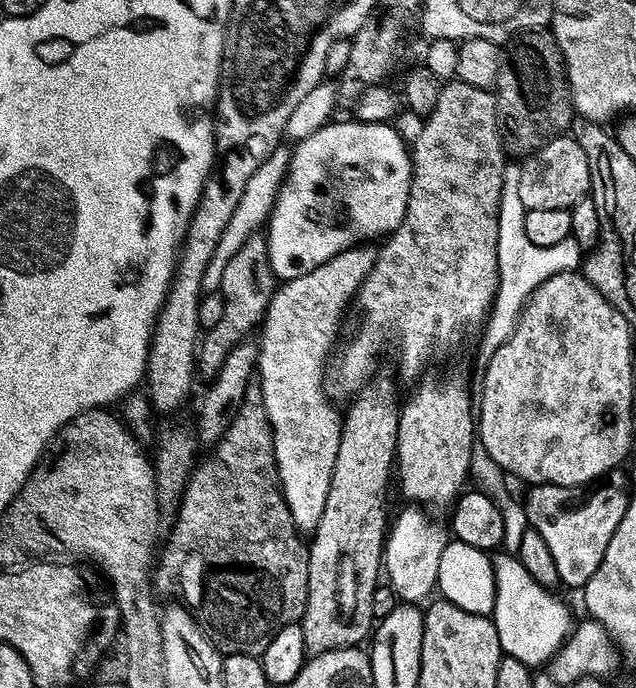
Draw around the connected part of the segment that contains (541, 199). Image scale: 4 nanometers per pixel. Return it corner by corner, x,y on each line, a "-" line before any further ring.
568,134
556,136
539,150
527,157
524,169
520,172
520,181
515,181
518,198
525,210
573,209
578,198
589,195
591,184
590,166
586,156
572,137

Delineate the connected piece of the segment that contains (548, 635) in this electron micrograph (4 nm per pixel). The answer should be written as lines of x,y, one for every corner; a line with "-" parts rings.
503,554
504,556
493,555
491,557
494,578
496,579
496,601
491,618
496,624
498,630
498,642
500,651
505,656
518,658
518,662
529,666
547,665
552,657
556,655
561,644
568,639
570,623
568,624
568,608
553,594
549,589
543,588
534,578
530,578
530,573
526,571
526,566
512,554

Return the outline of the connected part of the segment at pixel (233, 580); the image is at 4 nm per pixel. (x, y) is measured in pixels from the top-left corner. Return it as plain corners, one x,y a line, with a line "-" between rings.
254,382
250,386
246,386
246,394
242,406
238,410
238,414
234,418
234,422
230,422
232,432
226,430
225,436
228,440
220,439
219,444
215,445
220,449
220,456
207,457
208,468
201,468
198,463
191,471
188,483
192,488
185,486
185,494
188,500
181,499
181,506
184,507
184,516
177,516
180,524
174,522
172,531
167,536
172,539
172,544
166,540
162,546
168,549
168,556
159,553
158,560
164,564
164,568
172,568
172,576
176,576
176,592
181,596
183,603
189,612
196,618
208,637
208,640
216,648
217,652
224,656
233,656
234,654
246,654
247,656
259,657
266,650
266,646
270,646
270,642
278,634
278,630
282,630
291,624
300,624
304,618
306,610
306,598
308,597
308,549
305,541
300,541
298,529
294,518
290,514
290,510
284,501
284,493
280,491
280,475
276,472
276,455
274,454
274,438
272,437
272,427
270,426
270,418
266,414
266,406
264,405
264,390
259,383

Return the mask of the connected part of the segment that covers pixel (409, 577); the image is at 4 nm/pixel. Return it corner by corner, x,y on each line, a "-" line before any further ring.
406,512
397,522
395,519
384,545
382,568
386,573
386,584
393,588
401,601
427,601
437,591
438,558
442,558
442,550
449,539
449,529
431,520
424,512

